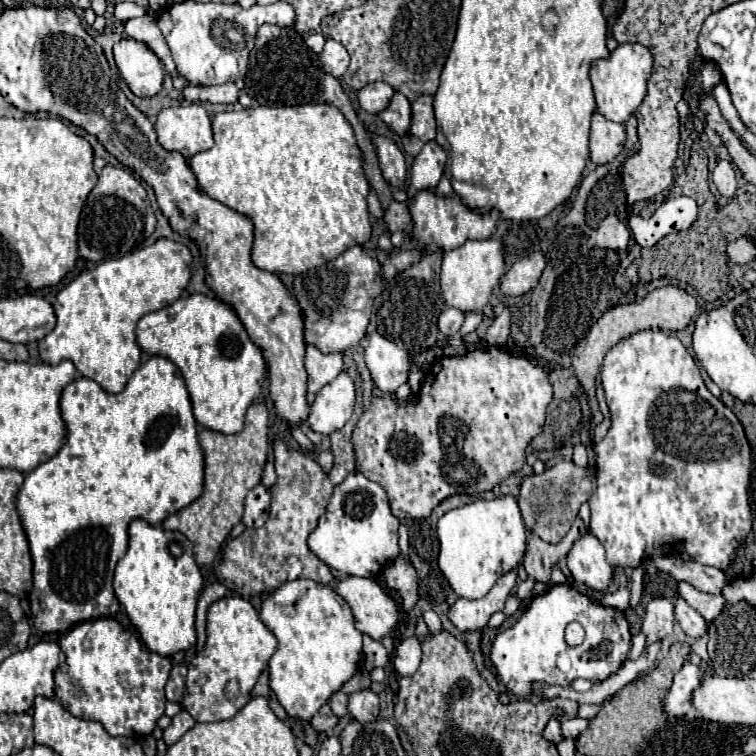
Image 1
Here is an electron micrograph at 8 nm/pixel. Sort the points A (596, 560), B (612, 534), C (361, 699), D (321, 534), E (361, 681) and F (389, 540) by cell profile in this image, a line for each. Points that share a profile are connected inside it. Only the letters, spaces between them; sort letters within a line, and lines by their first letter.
A
B
C
D F
E

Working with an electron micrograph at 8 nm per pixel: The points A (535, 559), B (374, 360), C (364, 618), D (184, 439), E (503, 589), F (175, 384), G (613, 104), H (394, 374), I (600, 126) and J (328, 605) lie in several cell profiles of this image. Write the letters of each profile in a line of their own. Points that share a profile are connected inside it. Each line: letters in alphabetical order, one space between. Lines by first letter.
A
B H
C
D F
E
G
I
J

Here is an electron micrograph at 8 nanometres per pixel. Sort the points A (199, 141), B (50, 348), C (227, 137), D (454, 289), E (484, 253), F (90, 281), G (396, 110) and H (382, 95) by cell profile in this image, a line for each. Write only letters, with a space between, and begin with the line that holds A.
A
B F
C
D E
G
H

